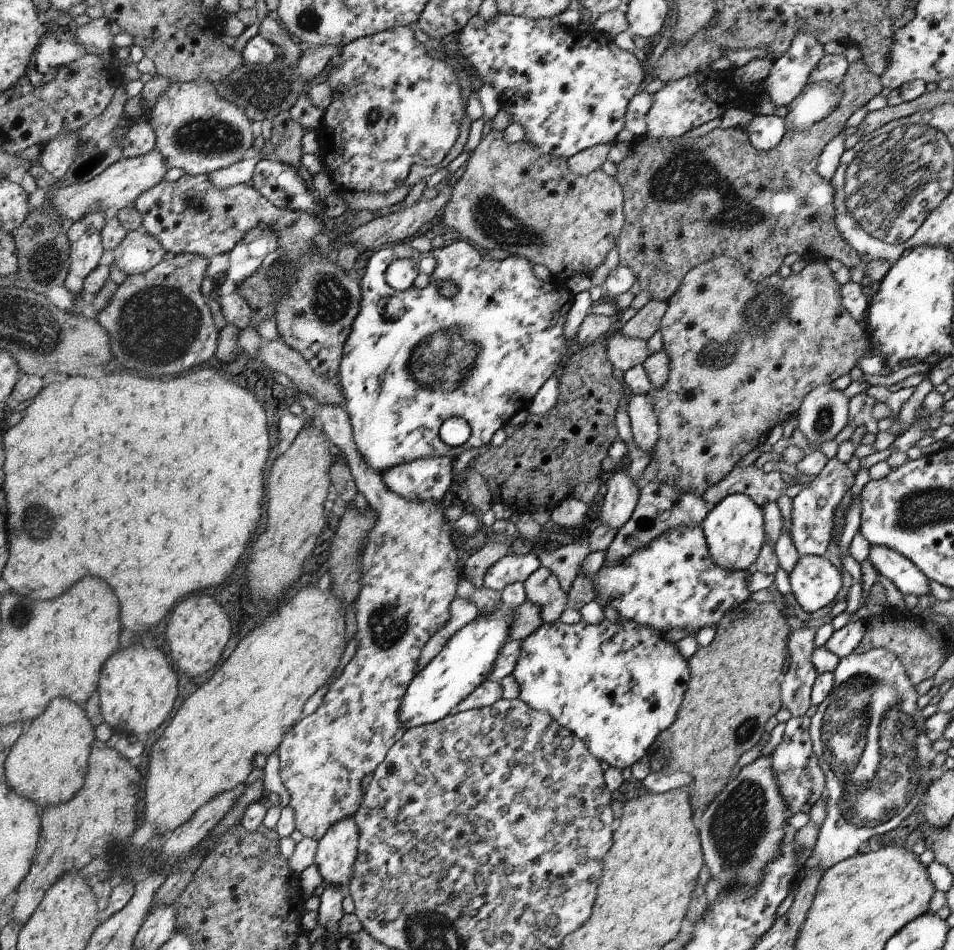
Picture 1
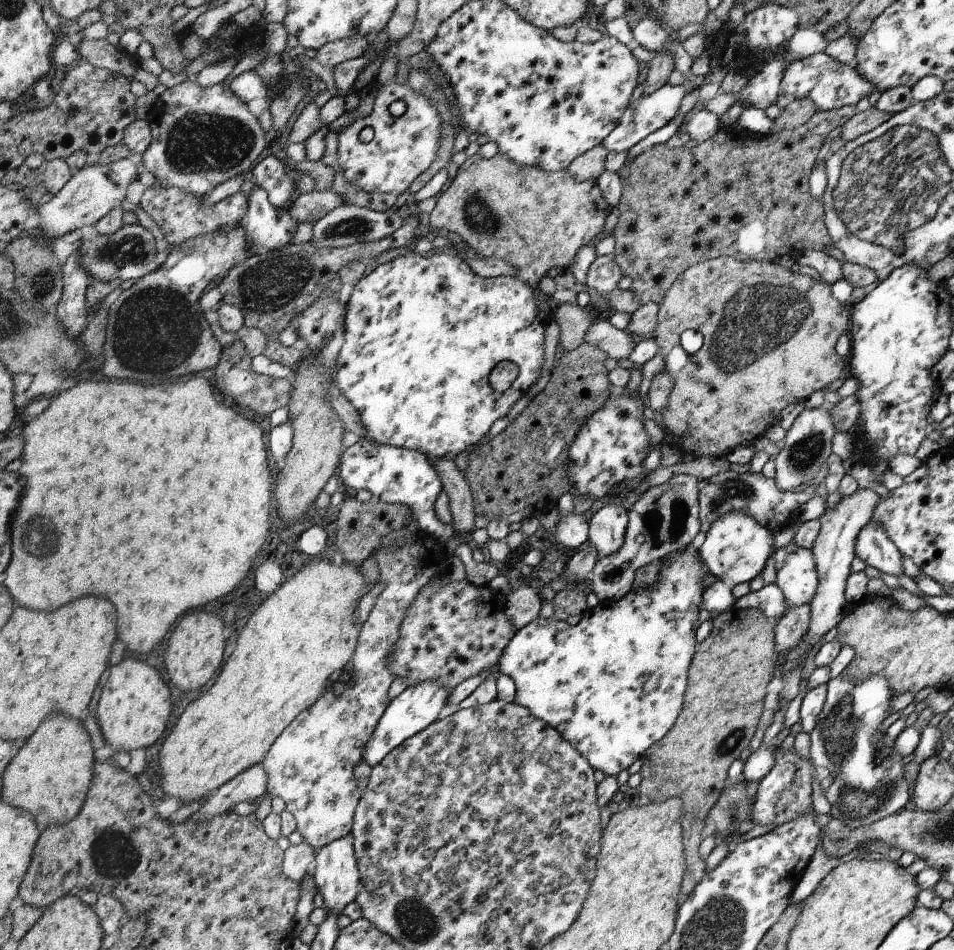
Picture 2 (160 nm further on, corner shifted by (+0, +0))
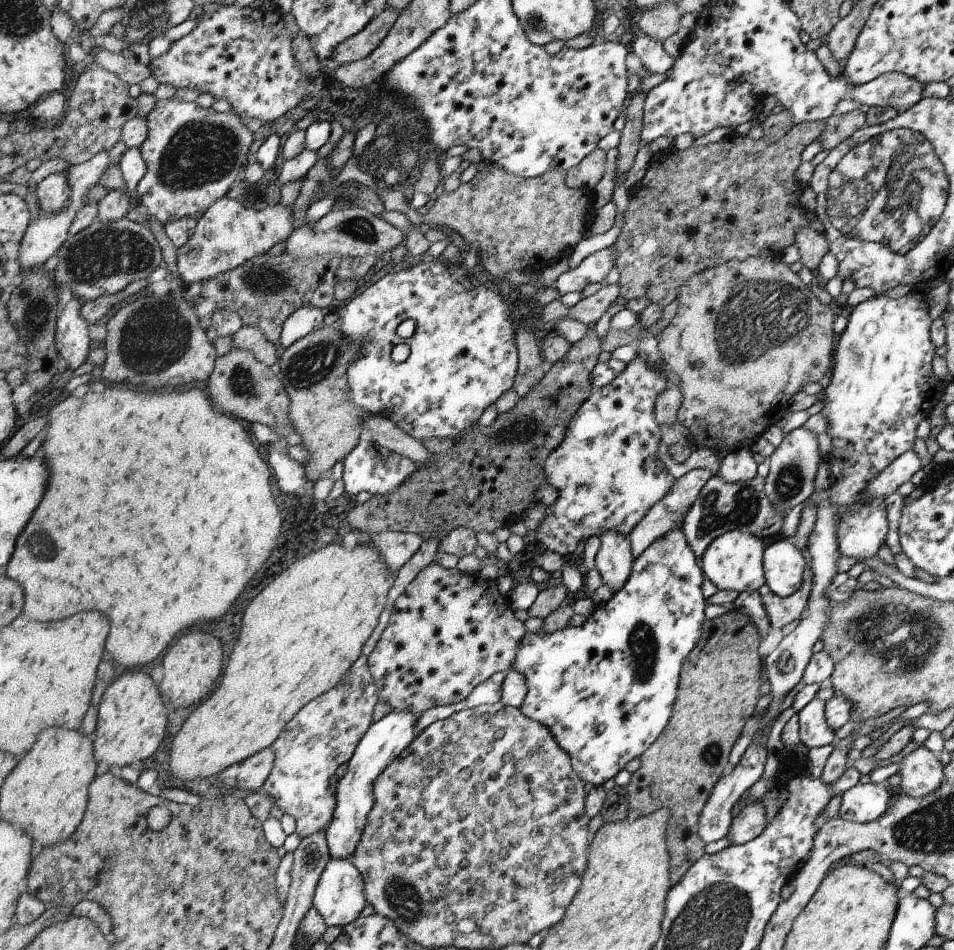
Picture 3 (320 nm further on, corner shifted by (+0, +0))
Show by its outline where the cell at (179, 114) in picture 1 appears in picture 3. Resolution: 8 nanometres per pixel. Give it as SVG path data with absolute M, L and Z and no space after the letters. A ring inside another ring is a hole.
M175 98L158 101L146 118L149 133L139 148L147 169L136 186L140 210L166 226L186 216L200 218L222 198L242 166L247 164L246 156L254 140L240 117L231 111L202 108L198 102Z

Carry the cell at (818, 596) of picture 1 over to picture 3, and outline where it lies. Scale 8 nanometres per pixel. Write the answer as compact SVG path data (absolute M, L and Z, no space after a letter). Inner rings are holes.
M779 537L765 550L765 578L768 588L777 596L788 598L802 588L808 564L794 542Z

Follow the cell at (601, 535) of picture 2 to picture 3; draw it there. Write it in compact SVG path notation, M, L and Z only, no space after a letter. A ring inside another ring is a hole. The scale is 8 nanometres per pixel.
M606 530L598 538L601 545L594 559L594 566L604 584L616 593L632 576L633 563L636 561L632 554L632 544L626 535L618 534L618 530Z

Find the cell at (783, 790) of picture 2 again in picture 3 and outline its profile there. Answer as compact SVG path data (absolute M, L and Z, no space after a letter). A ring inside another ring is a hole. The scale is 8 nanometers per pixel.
M762 800L748 803L731 822L728 840L740 845L757 838L766 828L766 809Z

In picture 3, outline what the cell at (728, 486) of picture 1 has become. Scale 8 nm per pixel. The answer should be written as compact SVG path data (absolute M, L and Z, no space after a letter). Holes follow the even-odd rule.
M714 475L702 486L702 490L700 490L696 502L690 508L690 512L686 514L686 520L684 526L682 526L682 531L685 532L685 538L688 540L690 546L693 547L693 550L697 552L698 559L701 559L704 550L712 540L732 530L750 532L751 534L757 535L758 538L766 540L768 543L781 537L784 518L788 512L776 512L774 510L772 502L768 500L764 493L764 486L765 479L760 476L752 480L724 482L722 478Z

